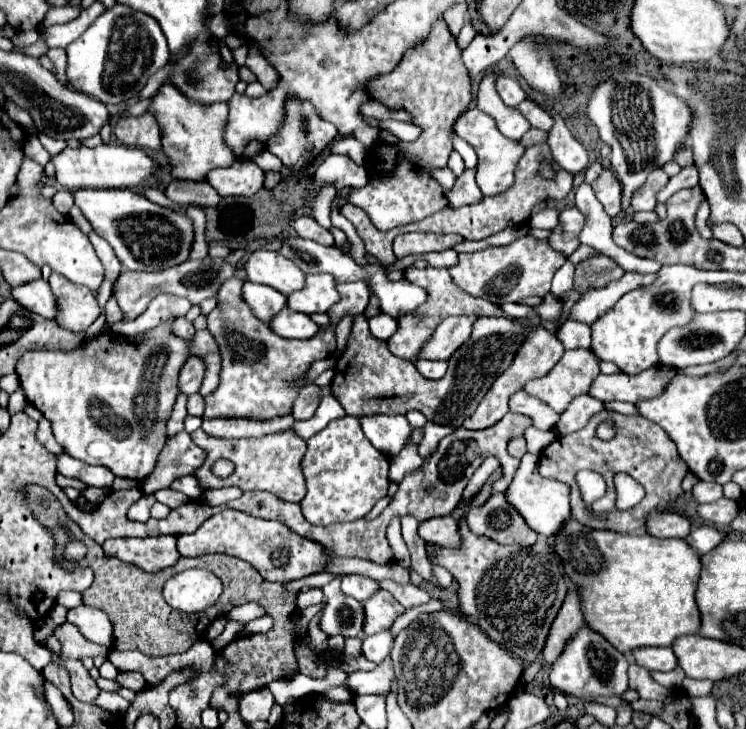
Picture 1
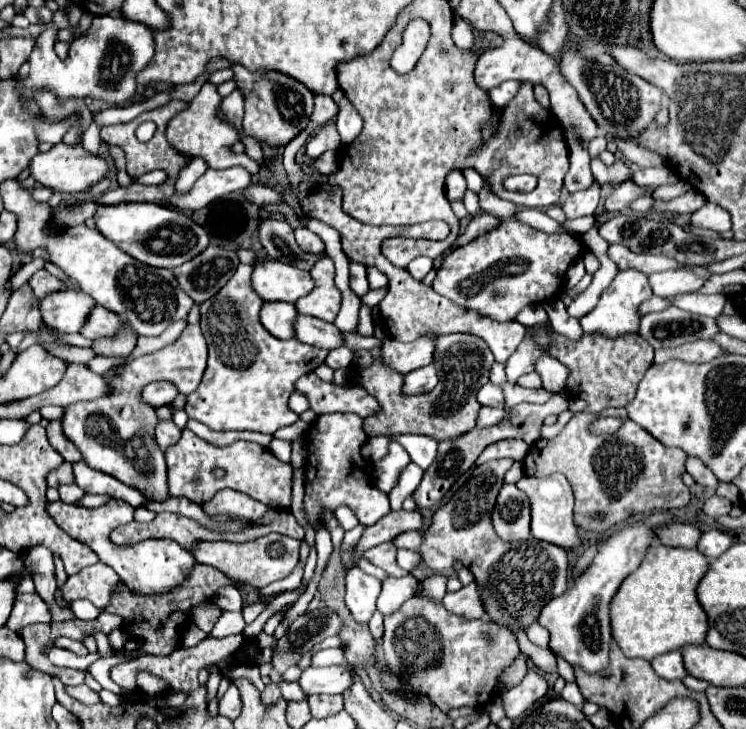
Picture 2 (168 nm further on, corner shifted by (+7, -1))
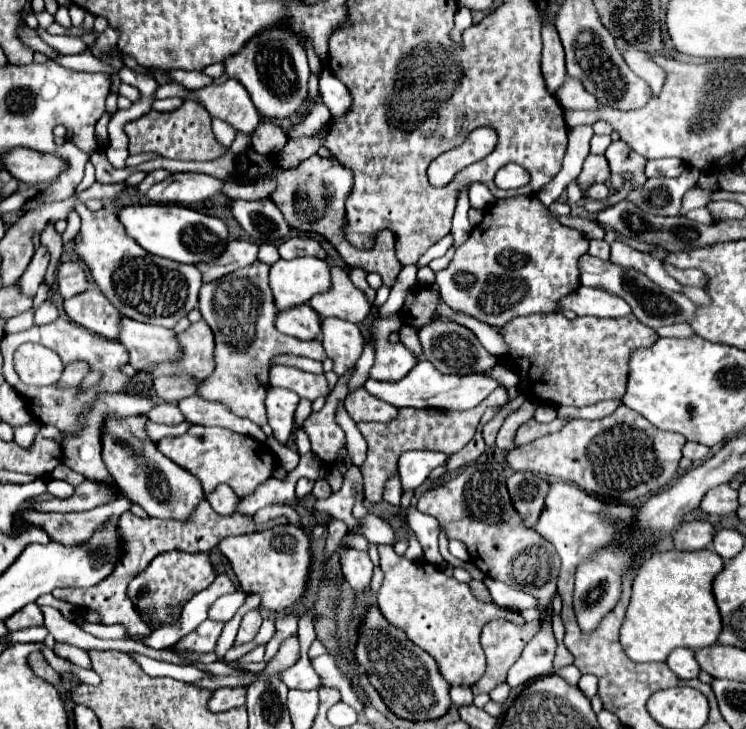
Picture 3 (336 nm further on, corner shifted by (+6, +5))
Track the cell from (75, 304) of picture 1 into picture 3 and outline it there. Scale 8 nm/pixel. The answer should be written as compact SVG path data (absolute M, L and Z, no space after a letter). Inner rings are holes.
M122 319L118 341L130 353L130 365L136 373L144 371L152 363L176 359L180 355L176 335L172 329L146 325L134 319Z

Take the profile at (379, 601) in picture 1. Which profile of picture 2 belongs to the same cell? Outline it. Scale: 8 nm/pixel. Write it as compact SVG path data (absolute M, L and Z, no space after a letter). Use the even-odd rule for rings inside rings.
M357 565L347 571L345 603L359 623L369 623L379 593L381 593L381 581L377 577L363 573Z

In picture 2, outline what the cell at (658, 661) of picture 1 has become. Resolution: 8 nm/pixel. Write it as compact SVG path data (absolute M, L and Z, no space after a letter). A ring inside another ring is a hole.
M677 651L677 653L665 653L665 655L661 655L661 657L655 657L655 659L651 661L651 667L655 669L655 673L657 673L659 677L669 679L669 681L687 677L687 669L685 669L685 665L683 665L683 655L681 655L681 651Z

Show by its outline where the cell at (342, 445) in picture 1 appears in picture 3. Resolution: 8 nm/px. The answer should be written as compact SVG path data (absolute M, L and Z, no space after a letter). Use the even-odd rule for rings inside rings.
M348 369L342 377L338 377L338 383L332 389L330 397L326 397L326 405L322 407L322 411L312 413L304 421L304 431L310 437L312 453L318 455L326 465L332 465L338 459L340 449L346 447L346 435L336 423L336 409L346 397L352 373L354 369Z

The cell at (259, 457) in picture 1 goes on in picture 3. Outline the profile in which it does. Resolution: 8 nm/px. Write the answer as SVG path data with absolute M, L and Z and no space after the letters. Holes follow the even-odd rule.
M192 425L180 437L160 439L158 449L176 465L190 471L194 477L198 477L204 495L210 495L210 491L214 491L214 487L222 483L230 485L240 497L252 495L256 487L262 485L266 479L270 479L278 467L278 459L266 443L250 439L248 435L238 435L224 427Z

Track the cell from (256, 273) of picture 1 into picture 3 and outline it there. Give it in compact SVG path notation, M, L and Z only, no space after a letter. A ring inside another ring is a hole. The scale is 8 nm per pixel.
M278 259L270 265L270 289L280 311L306 303L312 295L330 287L328 265L322 259Z

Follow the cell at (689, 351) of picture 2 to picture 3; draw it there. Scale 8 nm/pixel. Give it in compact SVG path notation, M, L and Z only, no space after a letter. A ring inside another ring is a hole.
M682 323L682 325L668 325L668 327L662 327L656 331L660 337L680 337L680 339L686 339L686 337L694 337L694 331L688 323Z

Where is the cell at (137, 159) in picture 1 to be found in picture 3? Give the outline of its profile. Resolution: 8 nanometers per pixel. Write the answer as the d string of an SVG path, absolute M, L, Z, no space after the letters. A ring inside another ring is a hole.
M16 147L2 155L8 173L18 181L42 187L66 171L66 161L56 153L40 153L26 147Z

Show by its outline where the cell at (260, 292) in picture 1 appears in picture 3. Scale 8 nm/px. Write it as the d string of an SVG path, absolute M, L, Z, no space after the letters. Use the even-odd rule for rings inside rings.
M310 305L280 311L276 319L278 331L298 339L316 339L320 333L320 317Z

